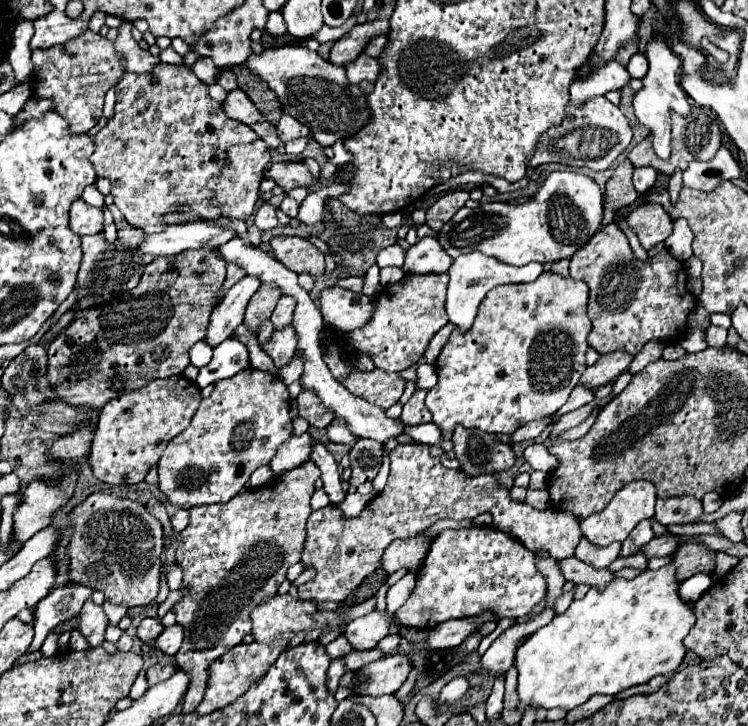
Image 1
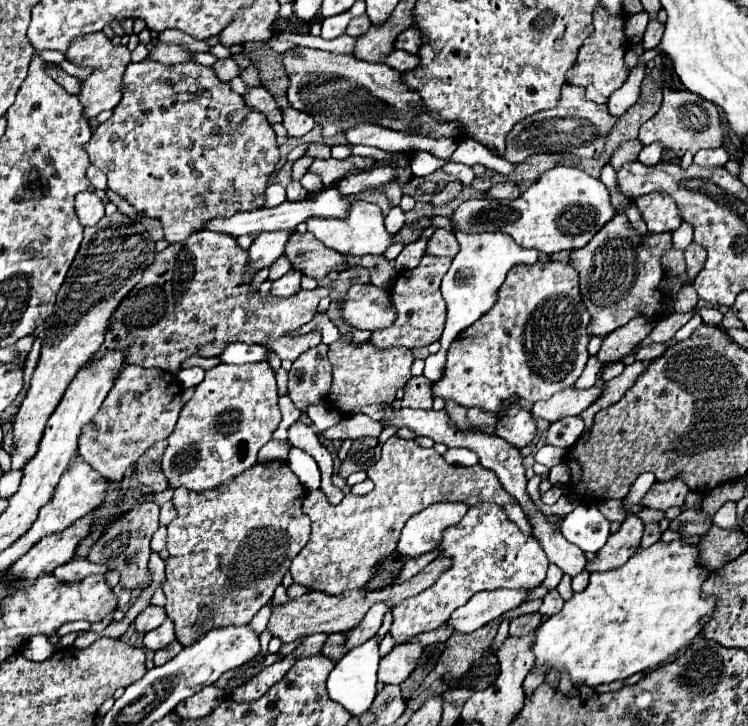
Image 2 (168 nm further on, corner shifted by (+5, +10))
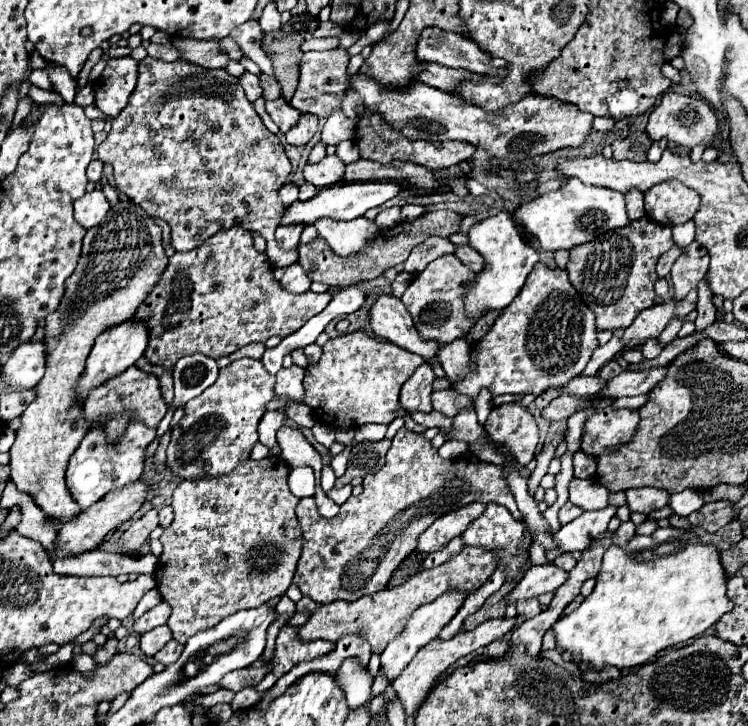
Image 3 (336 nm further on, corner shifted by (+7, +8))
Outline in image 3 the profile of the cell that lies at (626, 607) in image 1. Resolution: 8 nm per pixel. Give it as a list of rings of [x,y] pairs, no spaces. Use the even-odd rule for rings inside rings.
[[[668,527],[658,529],[650,539],[636,535],[628,547],[610,547],[604,553],[604,563],[596,577],[594,591],[576,611],[560,617],[552,627],[556,645],[572,657],[578,657],[578,667],[582,671],[602,671],[606,665],[618,669],[644,665],[662,649],[696,639],[732,609],[732,601],[726,597],[724,581],[726,573],[720,565],[718,549],[702,545],[694,533]]]

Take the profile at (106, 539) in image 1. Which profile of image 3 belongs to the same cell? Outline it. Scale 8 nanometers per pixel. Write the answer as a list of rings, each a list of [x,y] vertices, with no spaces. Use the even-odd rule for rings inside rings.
[[[150,509],[148,513],[144,513],[140,519],[136,519],[120,537],[118,541],[118,553],[128,555],[128,553],[136,553],[136,549],[140,549],[148,535],[158,527],[158,513],[156,509]]]

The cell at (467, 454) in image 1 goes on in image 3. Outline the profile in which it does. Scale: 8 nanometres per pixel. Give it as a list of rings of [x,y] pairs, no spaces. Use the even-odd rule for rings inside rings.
[[[444,389],[444,391],[434,391],[432,393],[432,407],[434,407],[434,411],[454,415],[454,413],[460,413],[462,409],[474,407],[474,401],[468,399],[466,395],[460,395],[456,391]]]

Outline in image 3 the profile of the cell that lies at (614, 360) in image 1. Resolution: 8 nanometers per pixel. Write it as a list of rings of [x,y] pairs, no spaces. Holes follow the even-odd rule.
[[[692,289],[684,301],[680,303],[672,303],[672,301],[666,301],[662,305],[654,305],[650,309],[644,309],[634,321],[630,327],[624,329],[624,335],[622,335],[622,341],[628,345],[628,347],[638,347],[642,345],[644,341],[652,339],[652,337],[658,337],[666,323],[672,319],[672,317],[678,317],[678,319],[684,319],[690,311],[696,309],[696,289]]]

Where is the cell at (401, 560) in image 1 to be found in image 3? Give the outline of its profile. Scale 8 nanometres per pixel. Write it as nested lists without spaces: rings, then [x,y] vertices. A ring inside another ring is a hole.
[[[470,503],[462,509],[456,509],[452,513],[446,513],[442,517],[438,517],[420,537],[418,537],[418,545],[416,551],[422,553],[432,553],[438,551],[440,547],[444,547],[450,539],[458,537],[464,527],[468,527],[468,523],[472,519],[476,519],[476,515],[480,515],[480,511],[484,511],[482,503]]]

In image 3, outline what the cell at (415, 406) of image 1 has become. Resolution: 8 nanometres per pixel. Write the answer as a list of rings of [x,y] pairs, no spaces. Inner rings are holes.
[[[424,362],[416,369],[416,373],[412,373],[412,377],[402,385],[400,405],[408,413],[414,413],[414,411],[430,413],[432,411],[432,403],[430,403],[432,381],[434,381],[434,371],[430,364]]]

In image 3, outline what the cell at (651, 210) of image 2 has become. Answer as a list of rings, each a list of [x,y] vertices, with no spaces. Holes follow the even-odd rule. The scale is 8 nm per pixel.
[[[668,181],[644,193],[646,217],[660,225],[680,225],[692,219],[698,207],[698,193],[682,183]]]

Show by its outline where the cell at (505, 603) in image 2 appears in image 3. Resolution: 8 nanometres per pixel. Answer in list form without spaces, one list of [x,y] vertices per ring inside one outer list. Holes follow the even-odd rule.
[[[552,563],[542,565],[542,567],[532,565],[528,569],[528,573],[524,575],[524,579],[504,597],[504,603],[510,605],[510,603],[538,597],[538,595],[548,593],[548,591],[556,591],[566,579],[568,579],[568,573],[564,573],[562,569],[558,569]]]

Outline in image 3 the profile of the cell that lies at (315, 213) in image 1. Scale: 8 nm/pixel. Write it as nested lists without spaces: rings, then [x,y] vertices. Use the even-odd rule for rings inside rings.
[[[328,155],[320,163],[304,167],[304,179],[318,189],[340,183],[342,175],[344,175],[344,163],[336,155]]]

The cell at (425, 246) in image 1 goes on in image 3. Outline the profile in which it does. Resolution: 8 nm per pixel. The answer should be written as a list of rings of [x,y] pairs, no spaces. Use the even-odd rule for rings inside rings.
[[[456,245],[454,255],[456,255],[470,271],[480,271],[480,255],[476,255],[476,251],[472,251],[472,247],[468,247],[468,245]]]

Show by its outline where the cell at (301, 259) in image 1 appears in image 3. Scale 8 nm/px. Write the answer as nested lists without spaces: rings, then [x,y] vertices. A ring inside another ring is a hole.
[[[430,211],[430,213],[424,213],[420,215],[418,219],[414,221],[402,221],[398,223],[396,227],[392,229],[384,229],[380,235],[376,235],[376,243],[366,251],[366,253],[360,253],[360,255],[354,255],[354,257],[340,257],[336,255],[334,251],[330,251],[330,247],[324,243],[324,239],[314,239],[310,243],[300,243],[296,247],[298,251],[298,263],[304,267],[304,271],[308,273],[308,277],[312,281],[318,281],[318,283],[324,283],[324,285],[352,285],[352,283],[358,283],[358,281],[366,281],[366,279],[374,279],[378,275],[382,275],[388,267],[394,267],[394,265],[400,265],[408,259],[410,251],[422,243],[426,237],[432,237],[432,235],[440,235],[440,237],[448,237],[450,233],[456,233],[458,231],[458,225],[460,225],[460,215],[452,213],[452,211]]]

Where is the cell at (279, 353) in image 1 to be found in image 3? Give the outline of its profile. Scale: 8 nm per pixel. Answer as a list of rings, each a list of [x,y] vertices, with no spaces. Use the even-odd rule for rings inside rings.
[[[242,227],[220,231],[218,235],[212,235],[192,251],[174,253],[168,259],[168,267],[156,283],[156,287],[146,295],[146,299],[136,309],[134,323],[142,323],[148,329],[148,347],[144,357],[152,365],[160,365],[166,369],[172,369],[180,357],[192,353],[202,353],[212,359],[228,357],[230,353],[248,343],[266,341],[272,335],[286,337],[298,331],[312,315],[316,315],[330,303],[332,295],[328,291],[306,291],[302,295],[294,295],[276,287],[272,271],[274,269],[268,263],[266,253],[258,253],[252,247],[252,233]]]

